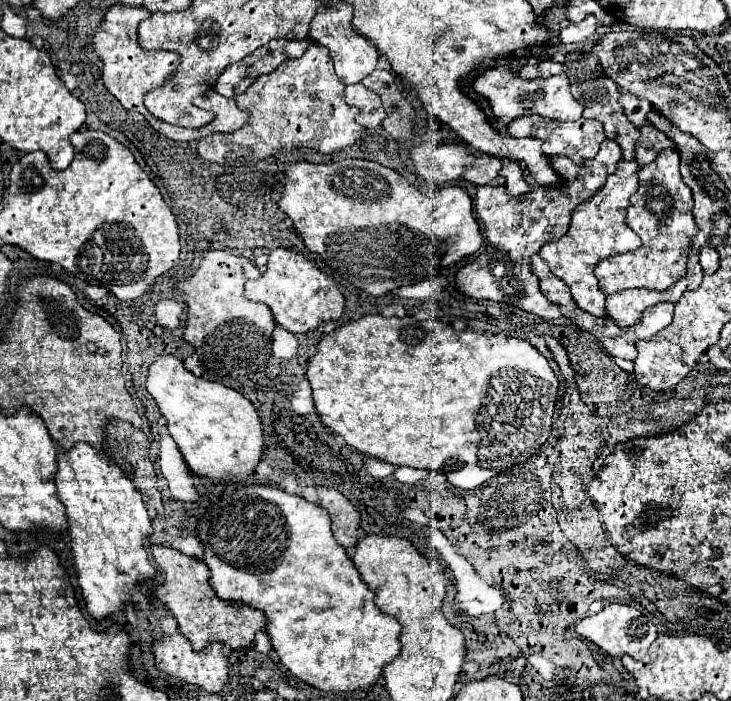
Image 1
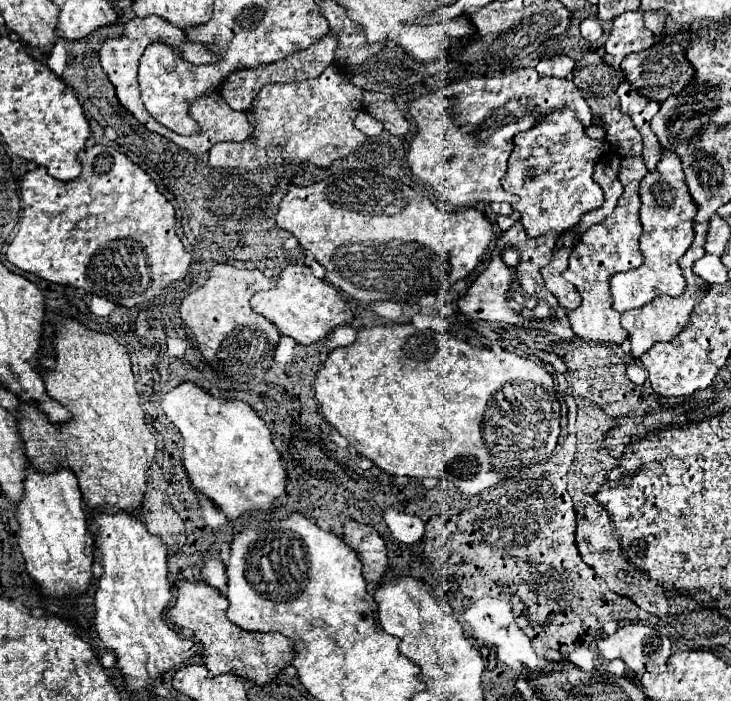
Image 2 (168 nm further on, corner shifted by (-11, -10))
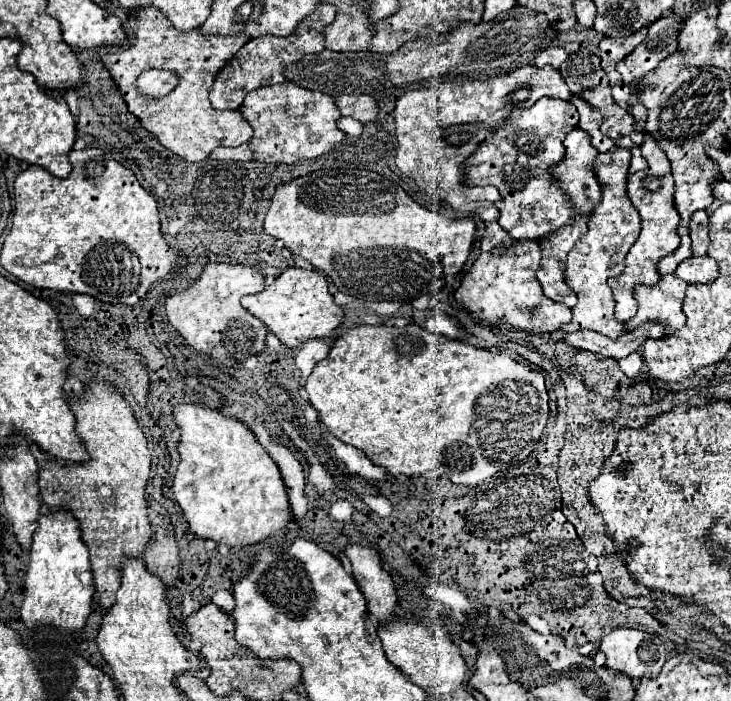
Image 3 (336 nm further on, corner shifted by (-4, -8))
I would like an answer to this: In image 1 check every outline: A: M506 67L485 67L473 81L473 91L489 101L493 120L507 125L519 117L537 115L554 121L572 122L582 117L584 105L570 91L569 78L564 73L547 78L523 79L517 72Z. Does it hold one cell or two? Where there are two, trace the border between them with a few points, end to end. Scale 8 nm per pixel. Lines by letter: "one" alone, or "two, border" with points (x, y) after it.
A: one

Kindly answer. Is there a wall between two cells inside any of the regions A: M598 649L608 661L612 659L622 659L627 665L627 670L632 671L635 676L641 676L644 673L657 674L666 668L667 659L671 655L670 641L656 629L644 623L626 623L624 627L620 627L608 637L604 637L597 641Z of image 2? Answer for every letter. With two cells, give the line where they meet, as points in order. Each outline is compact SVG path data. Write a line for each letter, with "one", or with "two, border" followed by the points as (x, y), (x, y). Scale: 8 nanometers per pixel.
A: one

